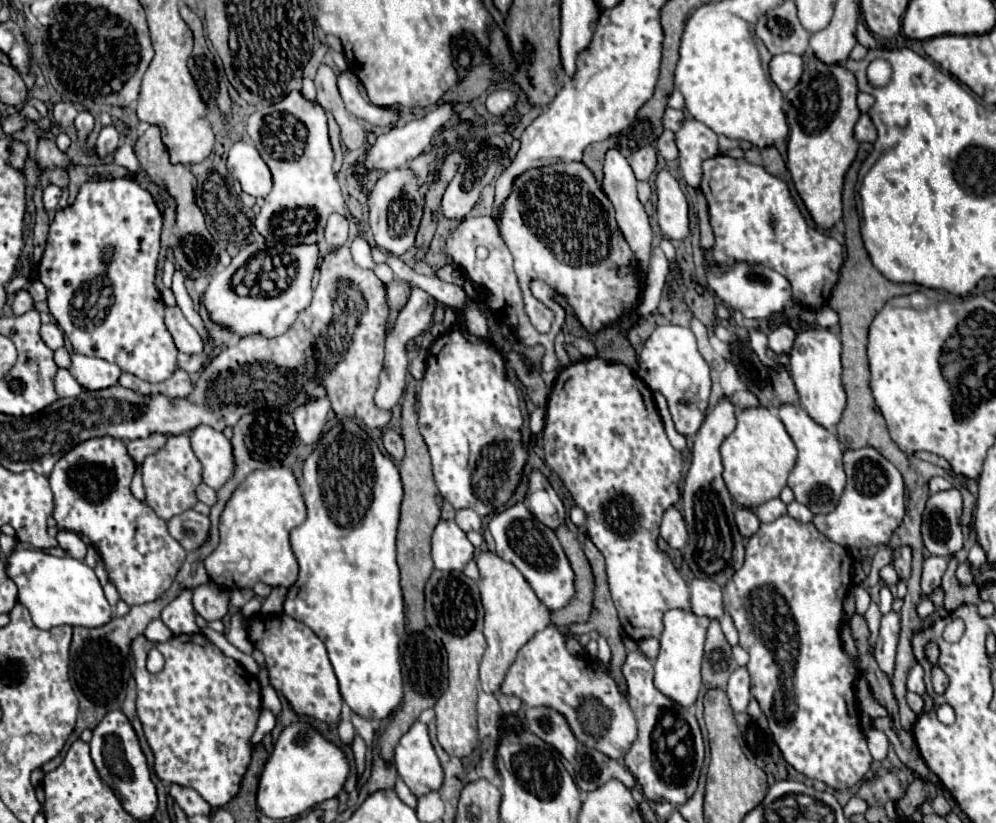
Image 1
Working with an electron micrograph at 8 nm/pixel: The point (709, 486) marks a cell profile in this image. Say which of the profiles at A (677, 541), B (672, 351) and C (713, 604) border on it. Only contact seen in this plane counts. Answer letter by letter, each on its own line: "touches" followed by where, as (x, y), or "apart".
A: touches (685, 526)
B: touches (700, 424)
C: touches (706, 579)

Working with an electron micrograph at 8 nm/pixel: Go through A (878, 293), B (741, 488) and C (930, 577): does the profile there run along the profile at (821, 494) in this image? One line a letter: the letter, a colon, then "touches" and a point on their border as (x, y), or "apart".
A: touches (838, 439)
B: touches (790, 439)
C: apart

